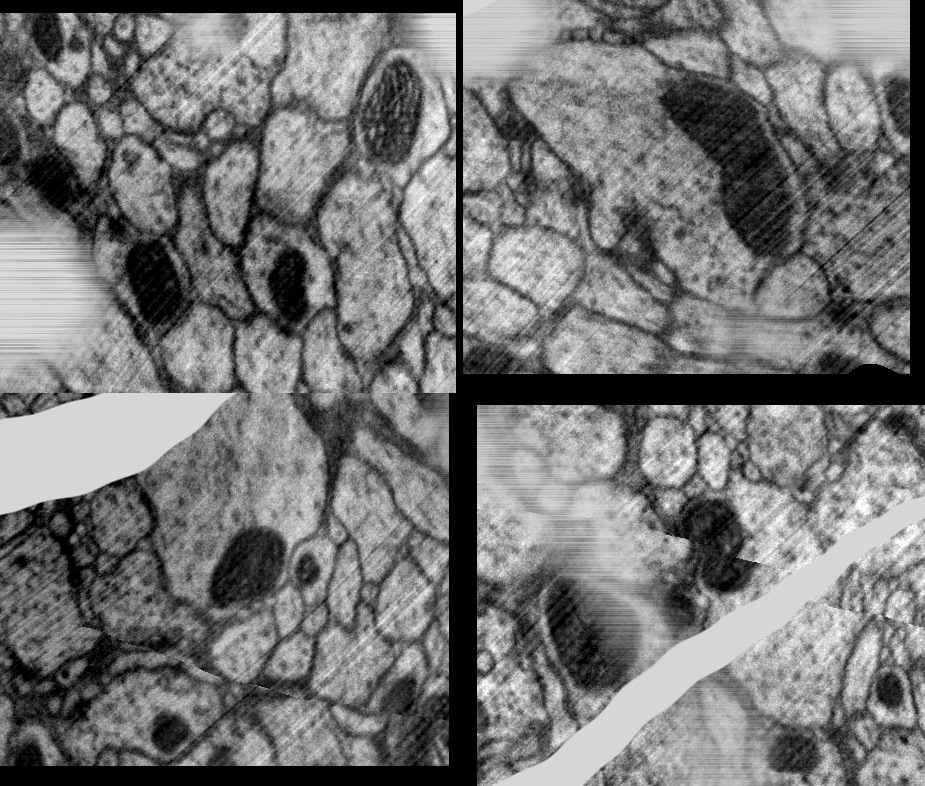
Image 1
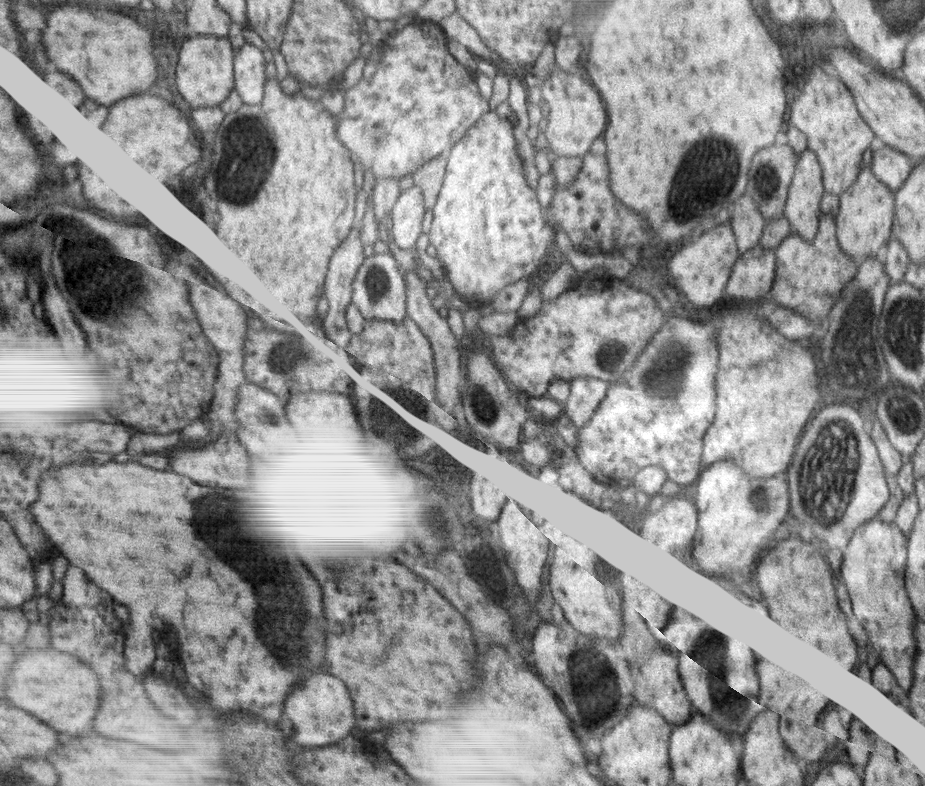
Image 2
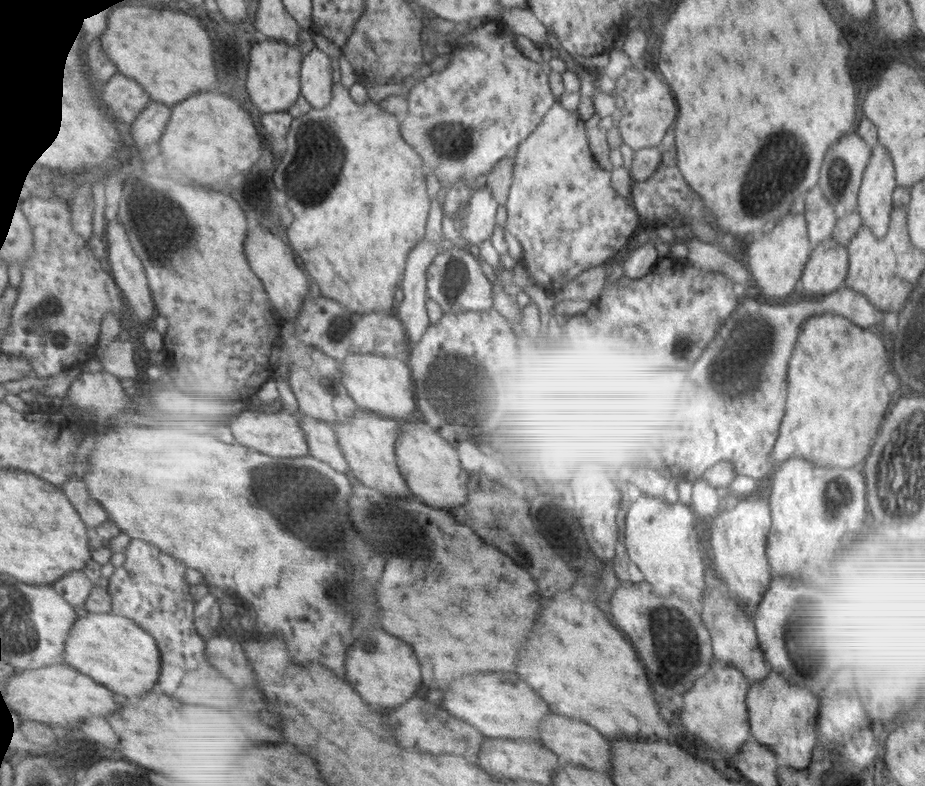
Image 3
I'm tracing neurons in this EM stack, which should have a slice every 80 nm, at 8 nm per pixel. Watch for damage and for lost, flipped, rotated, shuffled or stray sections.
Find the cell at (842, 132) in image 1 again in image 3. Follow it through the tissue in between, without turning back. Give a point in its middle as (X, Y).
(432, 465)

